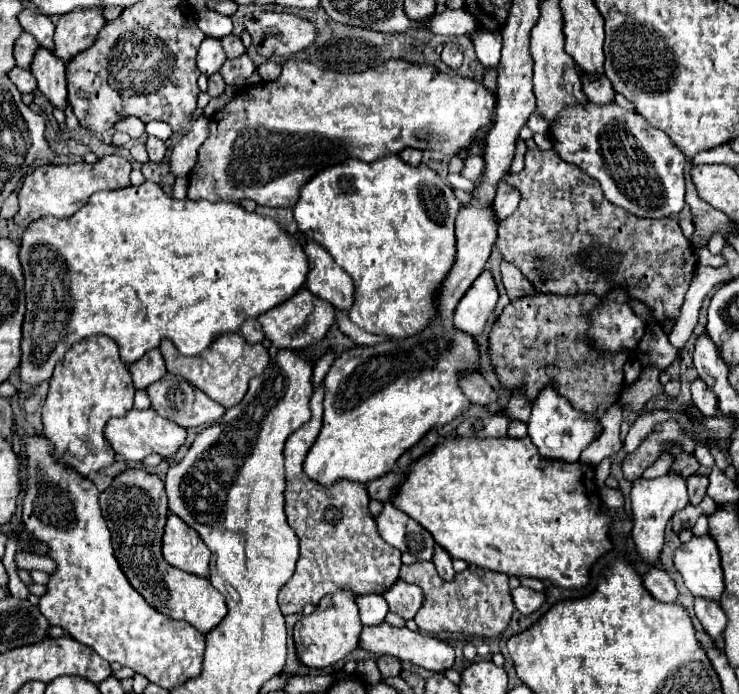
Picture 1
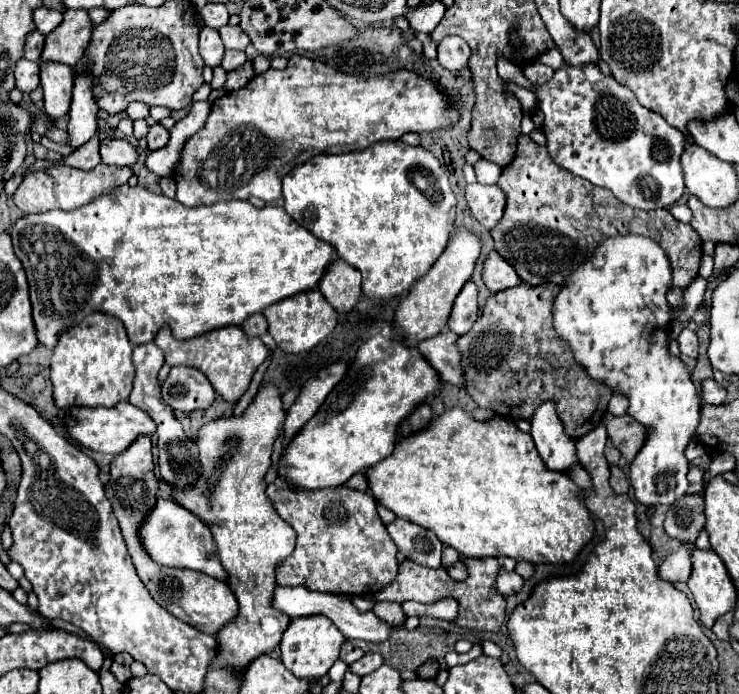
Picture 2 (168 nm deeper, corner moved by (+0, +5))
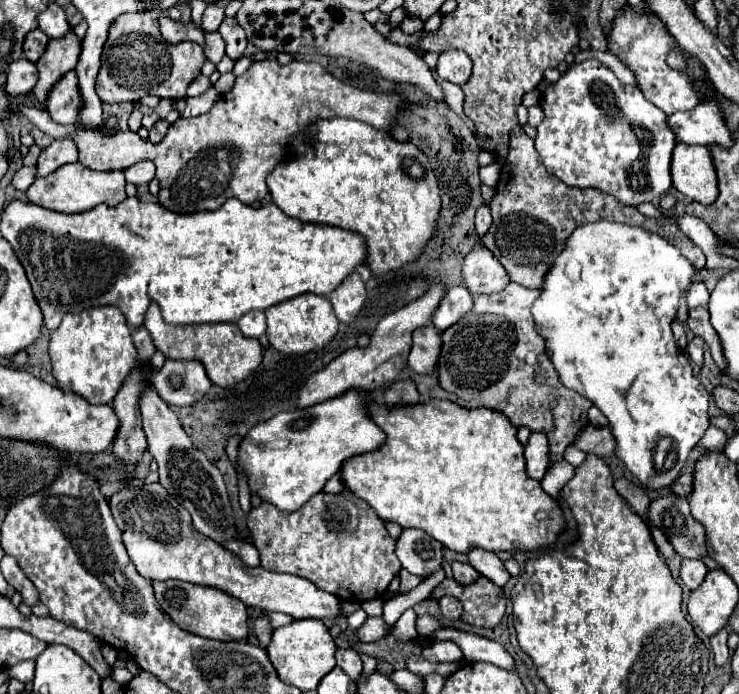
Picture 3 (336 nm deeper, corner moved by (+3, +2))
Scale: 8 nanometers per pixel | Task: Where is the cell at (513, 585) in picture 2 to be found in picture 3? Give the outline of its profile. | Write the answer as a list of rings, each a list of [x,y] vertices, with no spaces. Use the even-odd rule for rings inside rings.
[[[475,548],[475,550],[469,550],[467,558],[469,558],[469,564],[471,564],[477,572],[481,572],[485,578],[493,580],[493,582],[495,582],[497,586],[501,586],[501,588],[503,588],[505,582],[511,578],[509,572],[505,570],[503,562],[501,562],[501,560],[497,558],[497,554],[493,554],[493,552]]]

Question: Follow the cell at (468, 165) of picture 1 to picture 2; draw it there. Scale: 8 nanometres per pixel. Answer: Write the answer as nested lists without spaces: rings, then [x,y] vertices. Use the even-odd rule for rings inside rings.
[[[480,159],[474,165],[474,171],[476,171],[478,183],[482,183],[482,185],[496,185],[498,183],[498,177],[502,173],[502,167],[498,167],[496,163],[490,163],[490,161]]]

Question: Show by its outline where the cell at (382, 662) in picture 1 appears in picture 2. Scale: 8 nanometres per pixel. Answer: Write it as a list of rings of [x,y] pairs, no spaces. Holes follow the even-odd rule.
[[[368,653],[368,655],[364,655],[360,661],[356,661],[356,663],[352,663],[350,665],[350,671],[354,671],[356,675],[368,675],[370,671],[376,671],[378,667],[382,667],[384,665],[384,657],[382,655],[378,655],[378,653]]]

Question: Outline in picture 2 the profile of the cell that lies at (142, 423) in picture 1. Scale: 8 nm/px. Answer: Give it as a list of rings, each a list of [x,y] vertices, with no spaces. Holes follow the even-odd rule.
[[[120,401],[118,405],[106,409],[106,407],[96,407],[96,409],[72,409],[72,415],[76,415],[76,421],[66,419],[64,427],[68,431],[68,435],[72,439],[76,439],[80,445],[92,449],[92,451],[100,451],[100,453],[110,453],[110,455],[118,455],[122,451],[126,451],[138,437],[146,435],[152,437],[156,433],[156,423],[154,419],[140,407],[128,403],[128,401]]]

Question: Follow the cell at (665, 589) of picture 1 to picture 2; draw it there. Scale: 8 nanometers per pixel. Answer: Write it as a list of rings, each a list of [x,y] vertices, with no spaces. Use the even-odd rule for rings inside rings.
[[[684,542],[680,549],[672,555],[668,555],[660,565],[658,565],[658,577],[668,581],[668,583],[678,583],[686,581],[690,575],[690,549],[694,545]]]

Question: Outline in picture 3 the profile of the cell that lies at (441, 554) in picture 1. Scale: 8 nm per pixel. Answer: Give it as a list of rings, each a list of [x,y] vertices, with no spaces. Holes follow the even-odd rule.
[[[453,562],[451,568],[453,568],[453,578],[455,578],[455,582],[461,582],[463,586],[473,584],[473,582],[477,582],[477,580],[481,578],[481,574],[479,574],[473,566],[469,566],[469,564]]]

